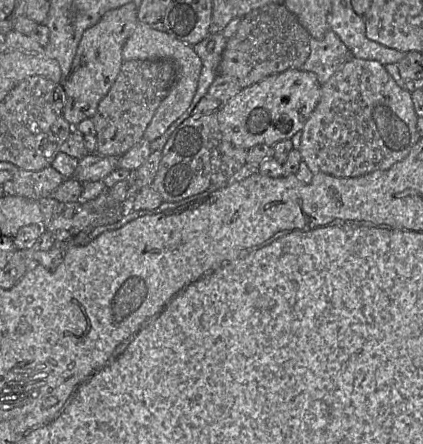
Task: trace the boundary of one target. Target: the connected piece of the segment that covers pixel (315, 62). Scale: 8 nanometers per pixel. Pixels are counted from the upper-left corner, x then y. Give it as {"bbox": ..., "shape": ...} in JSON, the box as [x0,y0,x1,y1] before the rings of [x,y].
{"bbox":[300,30,352,85],"shape":[[[331,30],[321,40],[310,37],[310,54],[300,70],[312,72],[321,85],[352,57],[350,50]]]}

